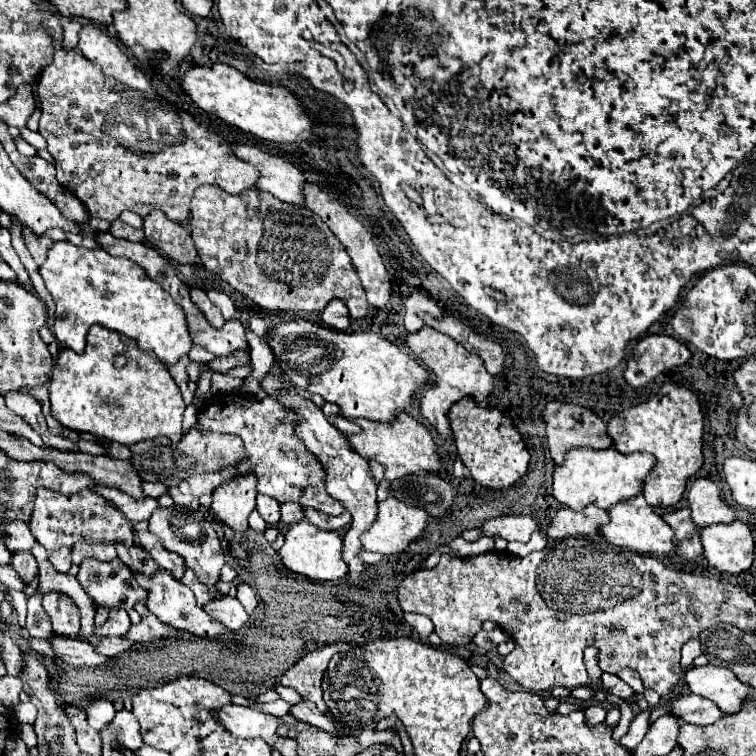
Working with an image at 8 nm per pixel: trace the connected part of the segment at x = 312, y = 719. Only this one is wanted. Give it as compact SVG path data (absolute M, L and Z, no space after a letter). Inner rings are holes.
M300 701L300 703L292 705L292 707L290 707L290 715L296 717L296 719L300 719L300 721L306 721L306 723L318 727L318 729L324 729L324 731L328 731L328 733L338 731L338 727L340 727L340 731L346 729L346 725L342 725L342 723L332 723L332 721L330 721L326 715L322 715L322 713L316 709L316 705L310 703L310 701Z

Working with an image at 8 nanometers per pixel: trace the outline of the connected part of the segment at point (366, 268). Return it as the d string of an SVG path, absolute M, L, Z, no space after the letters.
M304 183L304 189L302 189L302 195L304 195L304 205L314 211L318 217L322 217L326 221L326 225L330 227L330 231L340 239L340 243L346 247L350 259L352 259L352 265L362 281L362 287L366 291L366 299L372 307L384 307L390 299L390 291L392 291L392 285L390 285L390 277L388 277L388 271L384 267L384 261L378 253L378 247L374 245L372 241L372 235L364 229L364 225L352 217L344 205L340 205L336 199L332 199L328 193L324 193L320 187L312 185L312 183Z

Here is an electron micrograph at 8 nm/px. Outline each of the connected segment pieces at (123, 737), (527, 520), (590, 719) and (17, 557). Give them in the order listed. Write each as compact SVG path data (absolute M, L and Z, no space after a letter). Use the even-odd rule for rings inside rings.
M120 709L116 711L114 719L108 725L110 731L116 733L116 741L124 747L124 749L138 749L142 745L142 737L140 737L140 725L134 719L134 715L128 709Z
M504 515L504 517L494 517L484 521L480 527L482 535L486 537L502 537L508 543L510 541L520 541L526 543L530 535L538 529L538 521L526 515Z
M590 705L590 707L584 711L584 715L586 715L586 725L588 725L588 727L594 727L594 725L598 725L598 723L604 721L606 709L604 709L602 705Z
M16 551L16 553L12 553L12 563L10 565L22 575L22 579L26 579L26 583L32 581L36 577L36 573L38 573L36 559L34 559L34 555L30 551Z

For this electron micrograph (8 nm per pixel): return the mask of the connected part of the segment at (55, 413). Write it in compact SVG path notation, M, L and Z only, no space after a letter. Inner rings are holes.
M100 325L90 327L86 335L86 349L82 355L70 349L60 351L60 357L52 371L48 391L50 391L50 403L52 403L52 417L58 419L68 429L88 431L96 437L106 437L122 445L132 445L160 435L172 439L174 443L182 439L182 413L186 409L186 403L182 399L178 385L170 377L168 367L160 359L154 359L150 351L138 351L138 345L132 339L126 339L126 335L120 335L106 327L100 327ZM118 353L122 353L128 359L122 369L112 367L112 361Z

